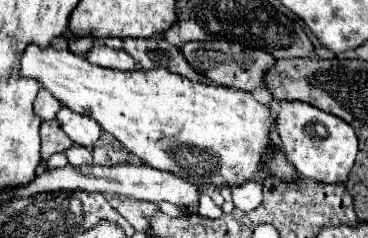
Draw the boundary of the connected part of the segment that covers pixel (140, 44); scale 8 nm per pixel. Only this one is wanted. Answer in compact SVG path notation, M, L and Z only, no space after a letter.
M126 38L124 40L124 50L138 62L140 68L168 68L188 80L194 82L208 82L202 74L198 74L188 60L184 58L182 50L178 46L168 44L166 40L158 38Z

